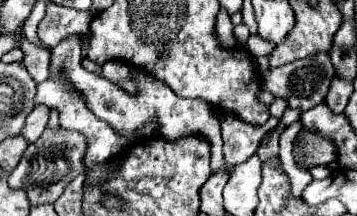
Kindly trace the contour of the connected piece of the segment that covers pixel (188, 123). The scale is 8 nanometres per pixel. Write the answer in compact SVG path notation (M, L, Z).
M69 35L65 37L55 49L51 49L51 73L49 77L67 77L69 83L73 85L75 91L79 91L79 95L83 95L85 105L89 111L93 111L99 119L107 121L109 125L113 125L121 135L125 135L129 141L135 139L135 129L141 127L143 123L151 121L151 119L159 119L161 127L159 127L159 135L167 137L167 139L179 139L181 135L203 135L211 141L211 167L213 171L225 171L231 173L235 167L227 165L223 159L223 151L221 151L221 127L219 127L219 115L217 111L203 103L201 99L183 99L177 97L165 83L157 81L155 77L138 69L137 67L130 67L131 72L136 72L136 83L138 91L135 97L127 95L125 91L121 91L117 85L105 81L103 77L97 77L89 71L85 71L81 67L81 41L77 35Z

